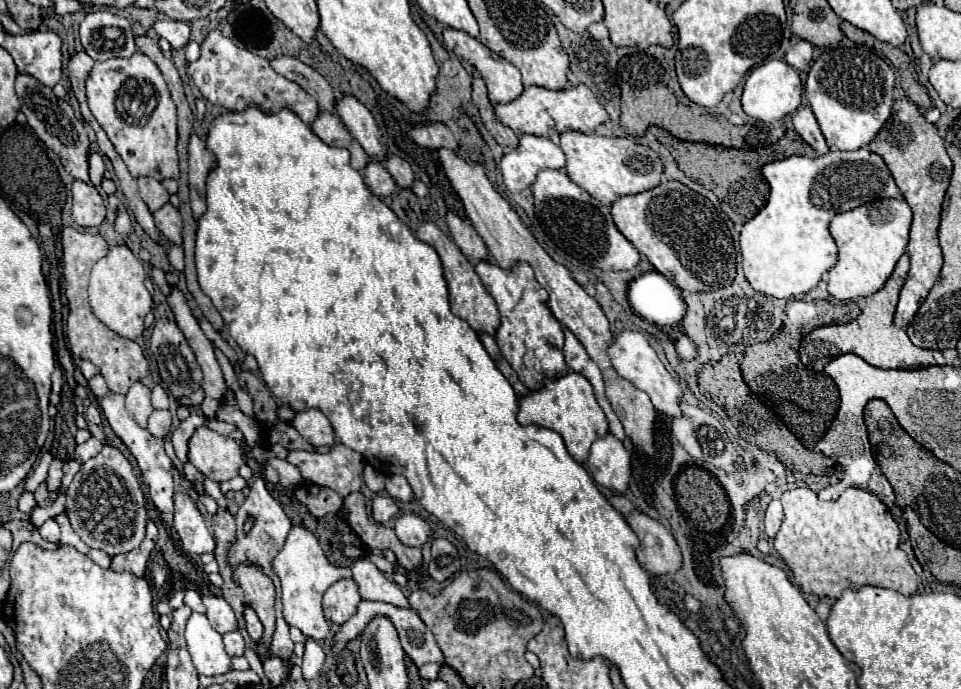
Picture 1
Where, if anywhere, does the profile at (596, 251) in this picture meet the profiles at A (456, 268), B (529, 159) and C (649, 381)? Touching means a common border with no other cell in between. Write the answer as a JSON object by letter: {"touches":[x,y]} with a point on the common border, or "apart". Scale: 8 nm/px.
{"A":"apart","B":{"touches":[544,169]},"C":"apart"}

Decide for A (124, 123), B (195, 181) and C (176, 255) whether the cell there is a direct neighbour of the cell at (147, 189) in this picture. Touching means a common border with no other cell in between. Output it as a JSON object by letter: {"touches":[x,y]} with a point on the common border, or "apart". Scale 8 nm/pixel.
{"A":{"touches":[149,177]},"B":"apart","C":"apart"}

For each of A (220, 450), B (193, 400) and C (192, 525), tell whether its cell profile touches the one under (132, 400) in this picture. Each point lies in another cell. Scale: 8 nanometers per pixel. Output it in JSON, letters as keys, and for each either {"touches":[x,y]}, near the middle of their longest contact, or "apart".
{"A":"apart","B":"apart","C":"apart"}

